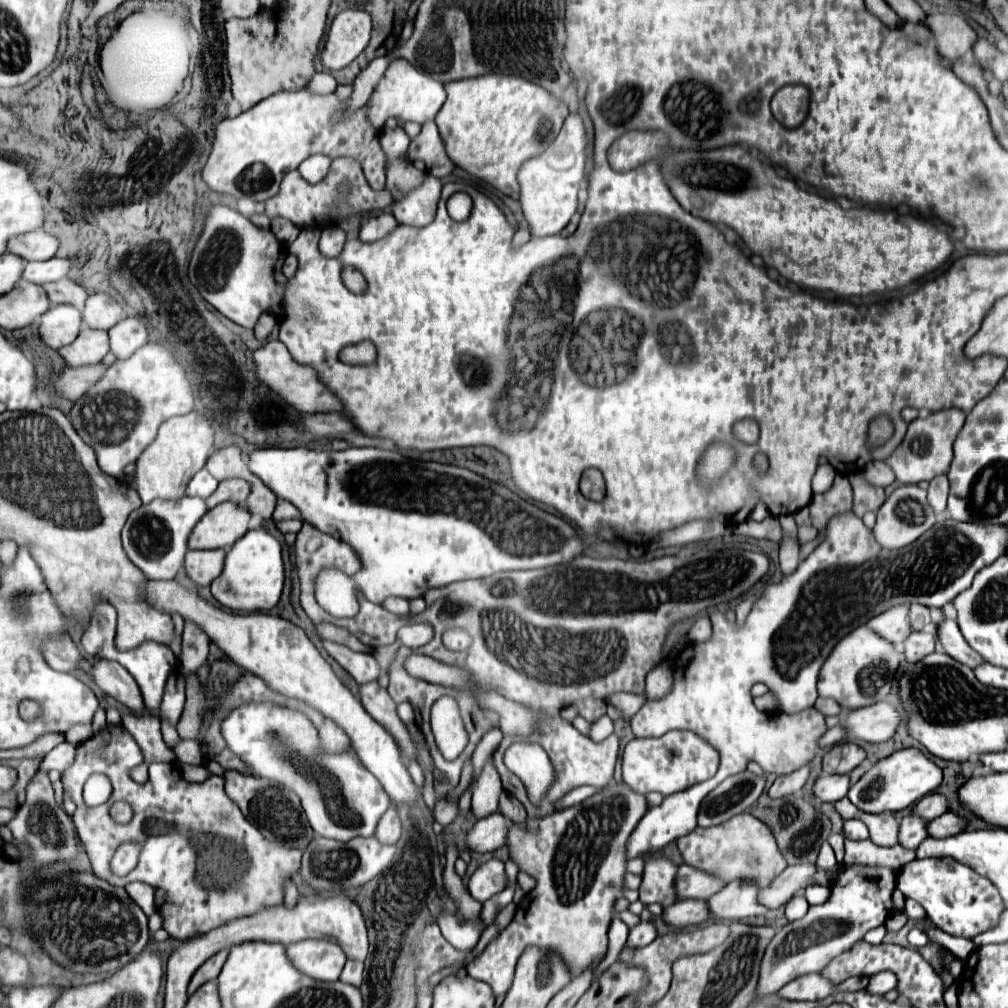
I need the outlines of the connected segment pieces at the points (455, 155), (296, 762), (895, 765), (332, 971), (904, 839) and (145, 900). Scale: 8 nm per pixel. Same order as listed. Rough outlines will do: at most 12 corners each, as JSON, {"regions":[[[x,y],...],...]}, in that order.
{"regions":[[[520,76],[444,84],[450,160],[516,200],[568,108]],[[244,704],[228,748],[300,796],[318,836],[372,836],[390,806],[298,710]],[[918,748],[878,760],[848,792],[870,814],[934,792],[942,770]],[[326,940],[292,942],[286,954],[298,972],[336,982],[346,962]],[[916,814],[900,820],[898,844],[906,850],[928,836],[926,822]],[[142,882],[126,884],[128,896],[147,917],[154,908],[154,890]]]}

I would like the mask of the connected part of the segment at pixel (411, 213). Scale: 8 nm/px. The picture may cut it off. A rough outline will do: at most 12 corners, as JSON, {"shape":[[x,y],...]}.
{"shape":[[442,182],[422,186],[394,200],[398,224],[422,228],[436,216]]}

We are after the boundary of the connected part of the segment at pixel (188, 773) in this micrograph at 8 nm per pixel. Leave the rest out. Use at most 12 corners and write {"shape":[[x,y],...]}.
{"shape":[[180,764],[188,782],[202,782],[210,776],[206,766]]}

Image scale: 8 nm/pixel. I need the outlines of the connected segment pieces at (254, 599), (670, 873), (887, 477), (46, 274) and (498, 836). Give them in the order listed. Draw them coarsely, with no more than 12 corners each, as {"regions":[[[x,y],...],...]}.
{"regions":[[[264,528],[226,550],[212,596],[234,612],[270,610],[282,546]],[[668,858],[646,862],[640,900],[660,902],[676,902],[672,880],[678,866]],[[882,460],[870,462],[864,476],[874,486],[894,482],[892,468]],[[70,260],[26,262],[22,278],[46,284],[68,276]],[[496,812],[464,838],[474,852],[494,852],[506,842],[508,820]]]}

